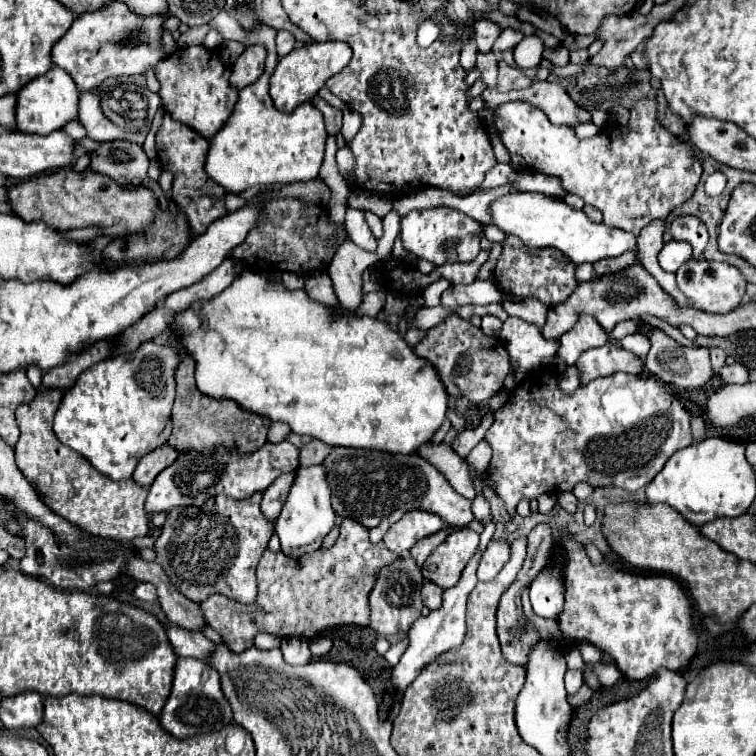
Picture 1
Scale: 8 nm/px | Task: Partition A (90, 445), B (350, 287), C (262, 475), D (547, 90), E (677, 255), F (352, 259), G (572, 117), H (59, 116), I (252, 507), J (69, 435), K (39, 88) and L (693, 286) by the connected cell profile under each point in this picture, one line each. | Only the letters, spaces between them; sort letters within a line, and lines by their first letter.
A J
B F
C
D G
E
H K
I
L

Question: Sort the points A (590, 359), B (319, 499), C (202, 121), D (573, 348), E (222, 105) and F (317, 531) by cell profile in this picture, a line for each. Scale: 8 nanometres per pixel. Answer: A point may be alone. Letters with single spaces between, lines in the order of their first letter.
A
B F
C E
D

